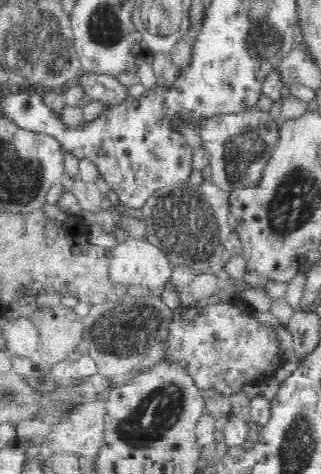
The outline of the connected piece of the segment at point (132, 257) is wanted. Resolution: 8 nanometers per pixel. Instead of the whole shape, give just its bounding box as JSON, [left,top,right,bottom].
[109,237,173,287]

